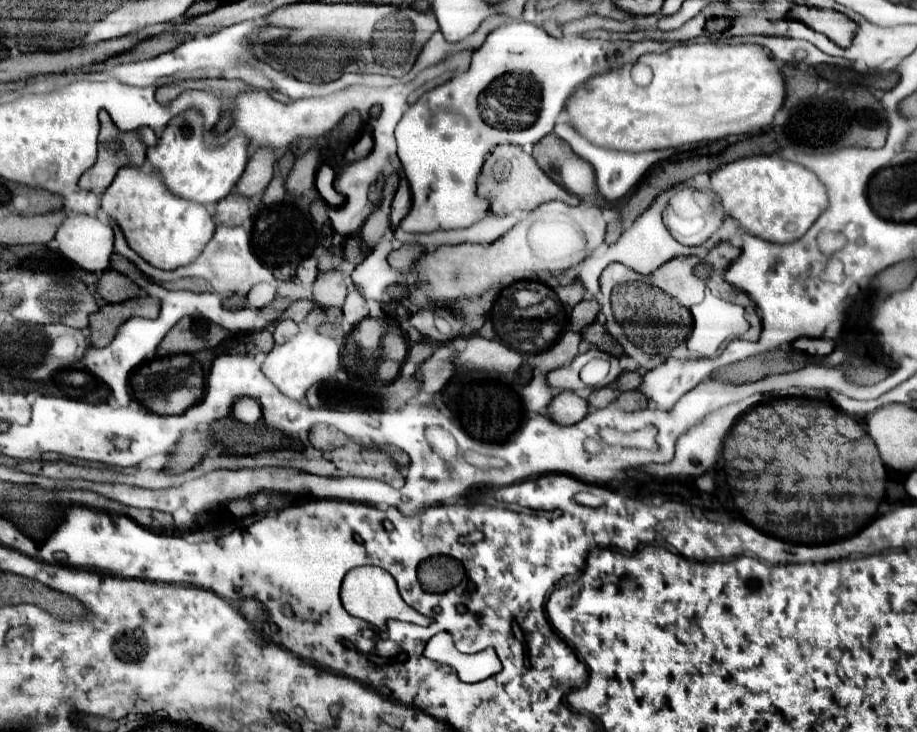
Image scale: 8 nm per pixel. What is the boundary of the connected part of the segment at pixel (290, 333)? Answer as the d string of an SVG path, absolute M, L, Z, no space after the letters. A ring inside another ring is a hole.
M279 319L277 321L277 325L275 325L275 331L273 331L273 337L275 337L275 343L285 343L285 341L289 341L291 337L295 337L297 335L297 331L299 331L299 327L297 327L297 323L295 321L291 321L291 319Z

